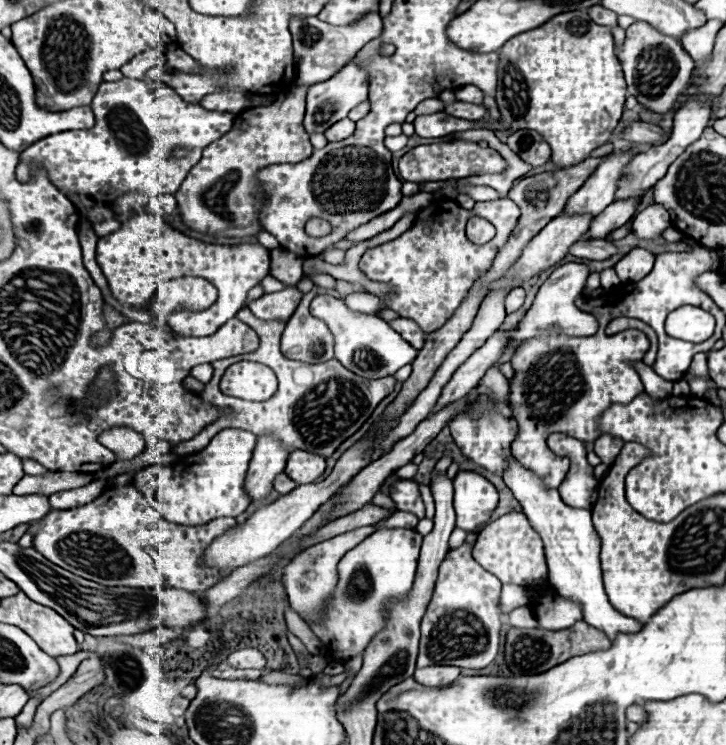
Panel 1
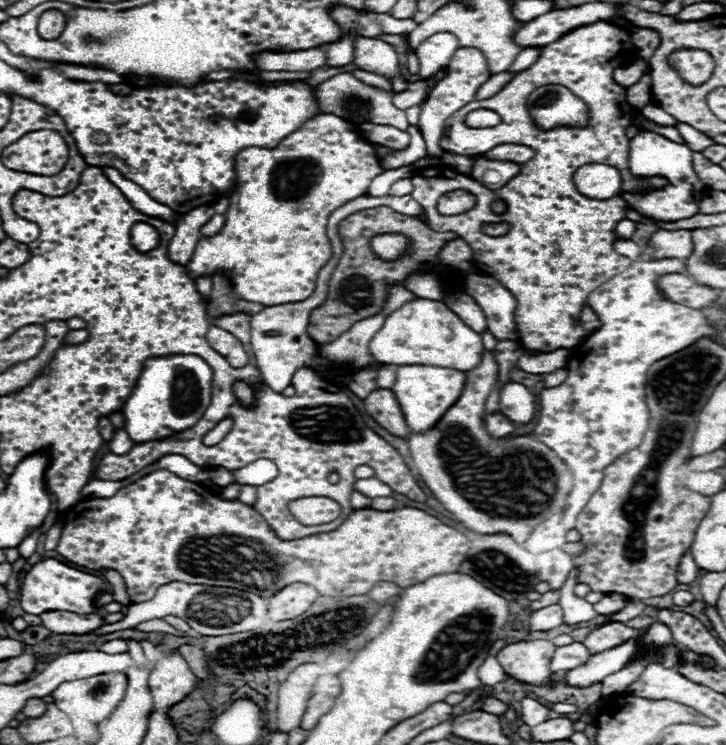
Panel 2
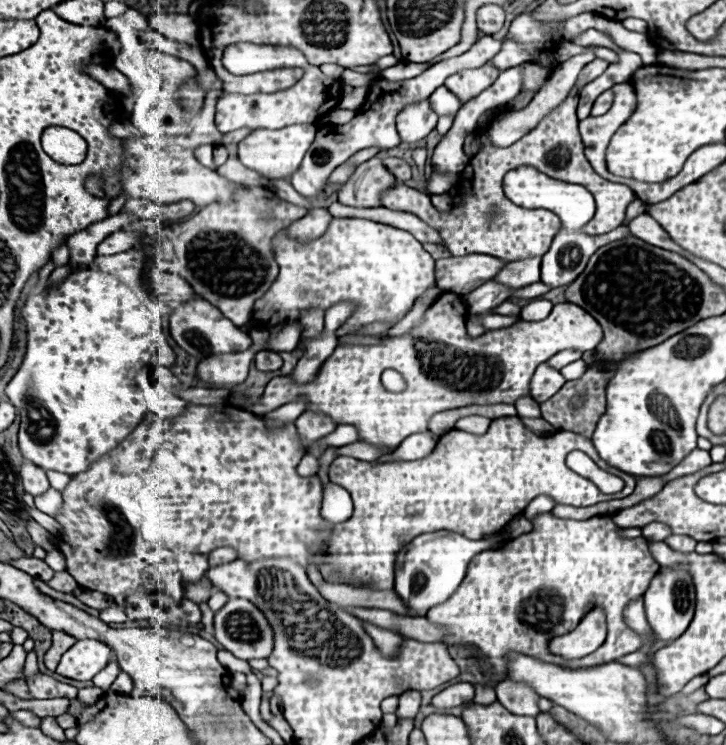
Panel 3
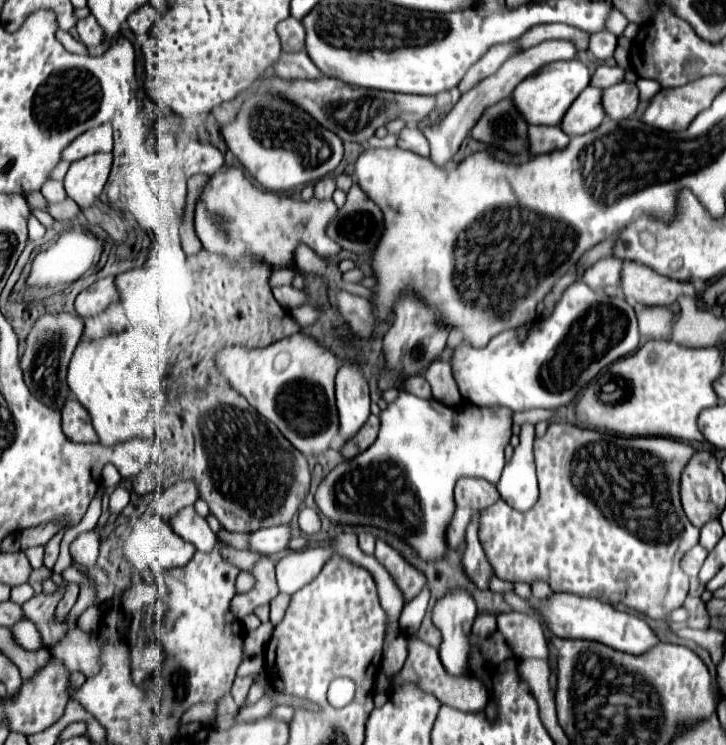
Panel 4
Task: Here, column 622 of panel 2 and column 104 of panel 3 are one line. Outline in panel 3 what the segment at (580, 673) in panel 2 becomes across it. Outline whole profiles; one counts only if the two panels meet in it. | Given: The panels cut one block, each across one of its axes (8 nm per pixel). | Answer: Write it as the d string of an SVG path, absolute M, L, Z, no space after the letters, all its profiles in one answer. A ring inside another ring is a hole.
M78 640L64 656L56 672L72 680L92 680L110 660L110 648L100 644L100 640Z

